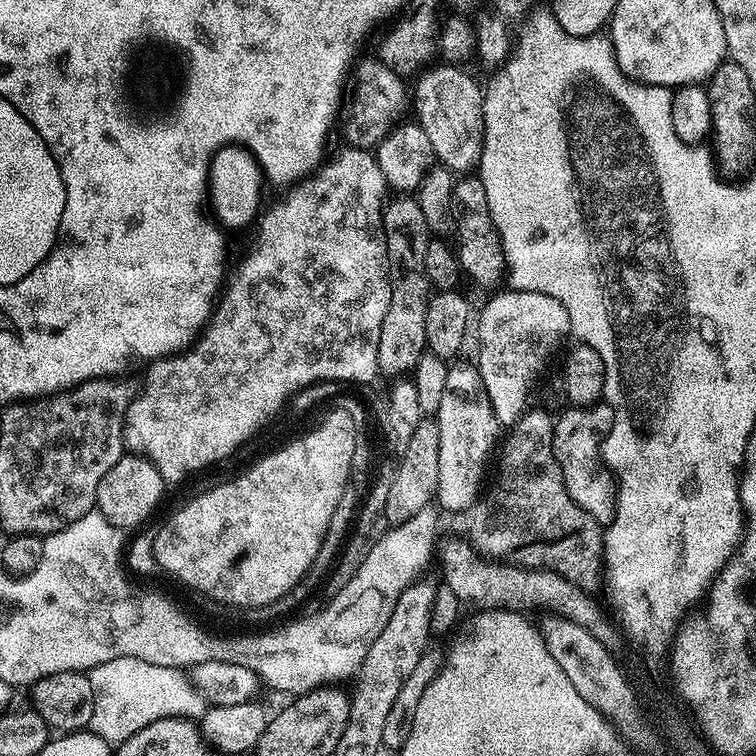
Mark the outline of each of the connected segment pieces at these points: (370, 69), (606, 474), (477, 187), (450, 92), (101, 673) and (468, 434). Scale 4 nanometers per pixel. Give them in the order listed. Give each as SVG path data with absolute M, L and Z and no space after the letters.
M379 58L361 59L354 70L356 94L352 98L352 110L344 126L344 136L353 148L375 149L385 136L397 127L410 112L410 88L401 77L395 76Z
M597 402L591 408L565 407L565 412L555 417L552 429L552 453L562 470L562 478L570 498L602 526L611 524L616 517L618 485L616 477L604 460L604 443L614 426L614 410L606 402Z
M468 174L457 179L452 185L452 198L455 215L454 240L460 243L460 271L474 283L481 284L484 288L492 288L506 276L504 245L500 243L500 236L492 224L492 216L488 213L488 203L479 175Z
M429 67L415 81L417 84L416 88L414 84L414 116L416 112L415 119L420 128L426 130L426 138L430 138L433 157L452 174L468 174L479 165L484 149L484 88L463 67L436 67Z
M118 658L92 668L88 675L93 696L89 731L113 746L162 718L196 720L206 710L189 675L178 668L155 666L138 658Z
M475 363L451 365L446 374L446 387L442 393L442 403L435 414L438 426L438 490L436 500L448 512L467 513L481 495L480 483L488 468L488 459L498 448L496 435L502 425L496 420L482 378Z

